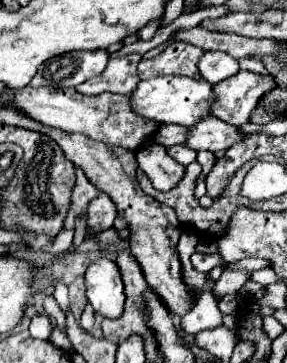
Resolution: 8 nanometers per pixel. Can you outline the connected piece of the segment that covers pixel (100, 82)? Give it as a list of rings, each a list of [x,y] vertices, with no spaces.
[[[136,53],[112,59],[104,75],[98,75],[86,81],[86,95],[100,95],[104,91],[130,95],[140,81],[136,75],[136,65],[140,59],[142,55],[136,55]]]

